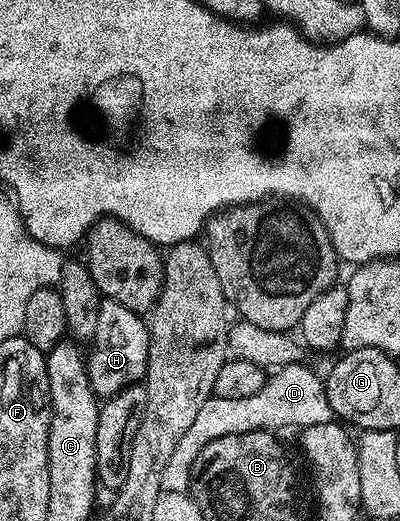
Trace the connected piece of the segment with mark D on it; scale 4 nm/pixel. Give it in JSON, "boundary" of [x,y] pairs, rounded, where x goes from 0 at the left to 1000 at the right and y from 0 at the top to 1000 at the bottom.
{"boundary":[[[763,695],[725,697],[718,704],[698,704],[668,726],[660,747],[650,754],[630,754],[630,762],[530,762],[510,770],[500,793],[490,793],[490,808],[450,839],[430,877],[420,877],[420,893],[410,893],[410,908],[400,908],[405,940],[433,950],[455,950],[475,940],[475,916],[468,910],[500,862],[520,854],[520,846],[540,846],[540,839],[570,839],[590,831],[695,823],[685,820],[778,820],[803,812],[823,812],[838,802],[830,777],[815,760],[815,737],[808,722],[793,720]]]}

